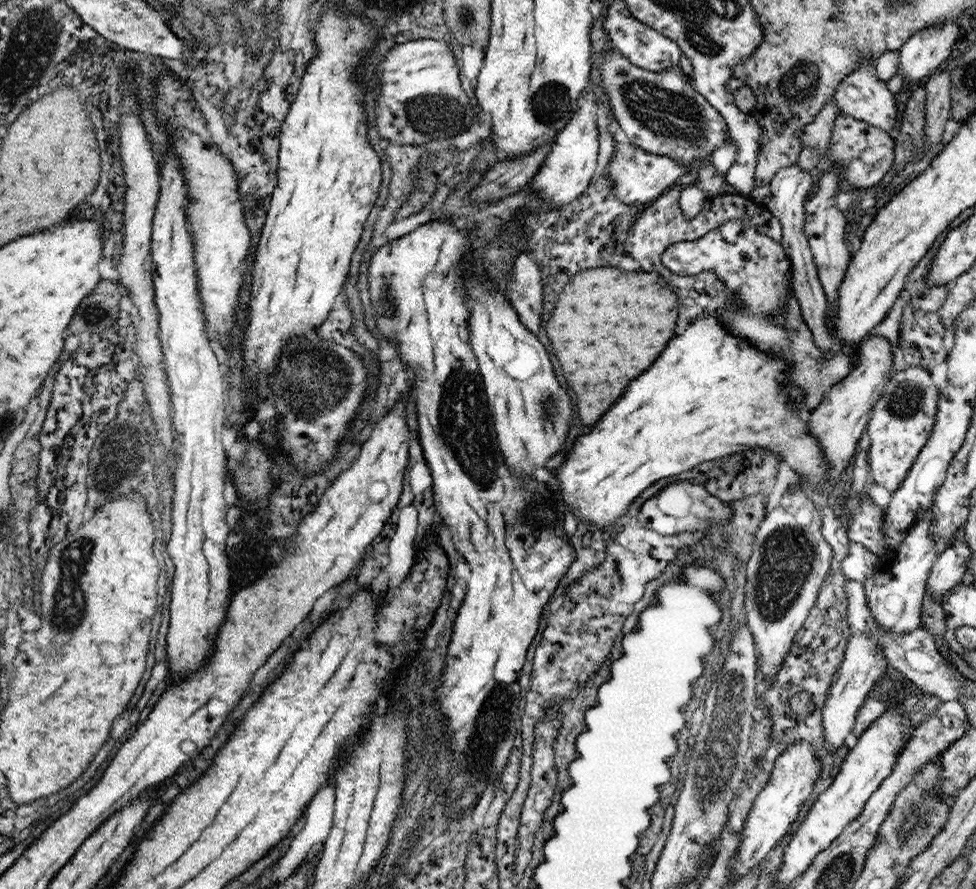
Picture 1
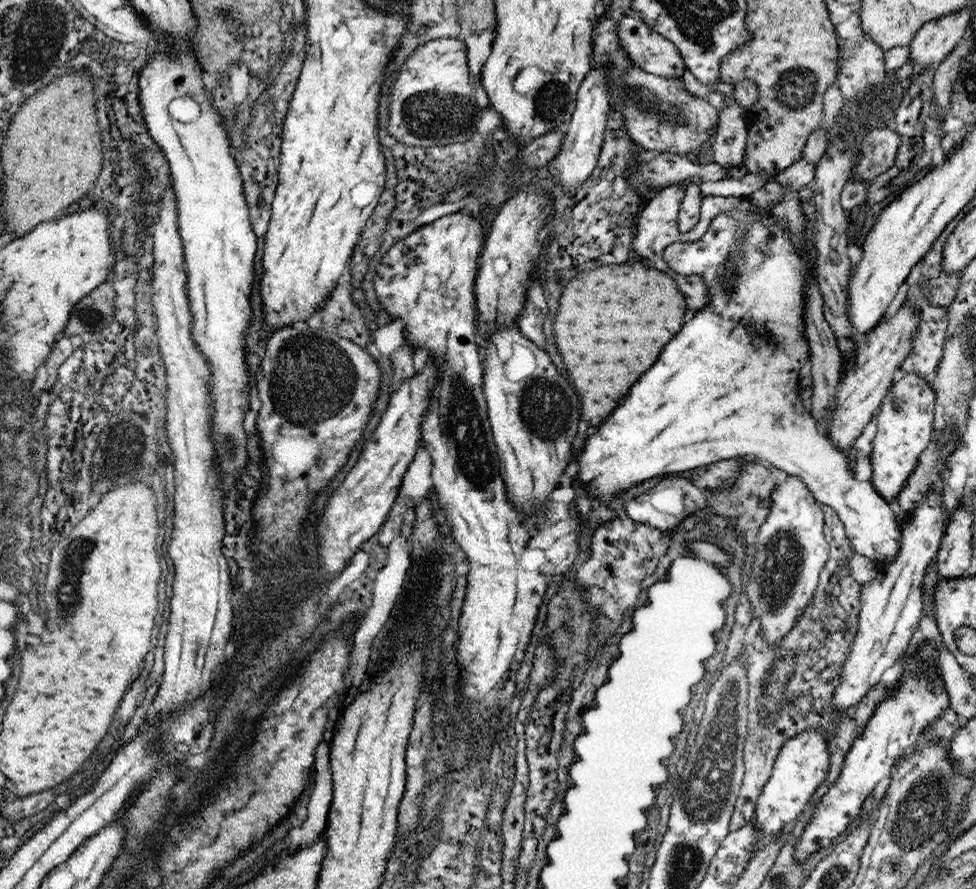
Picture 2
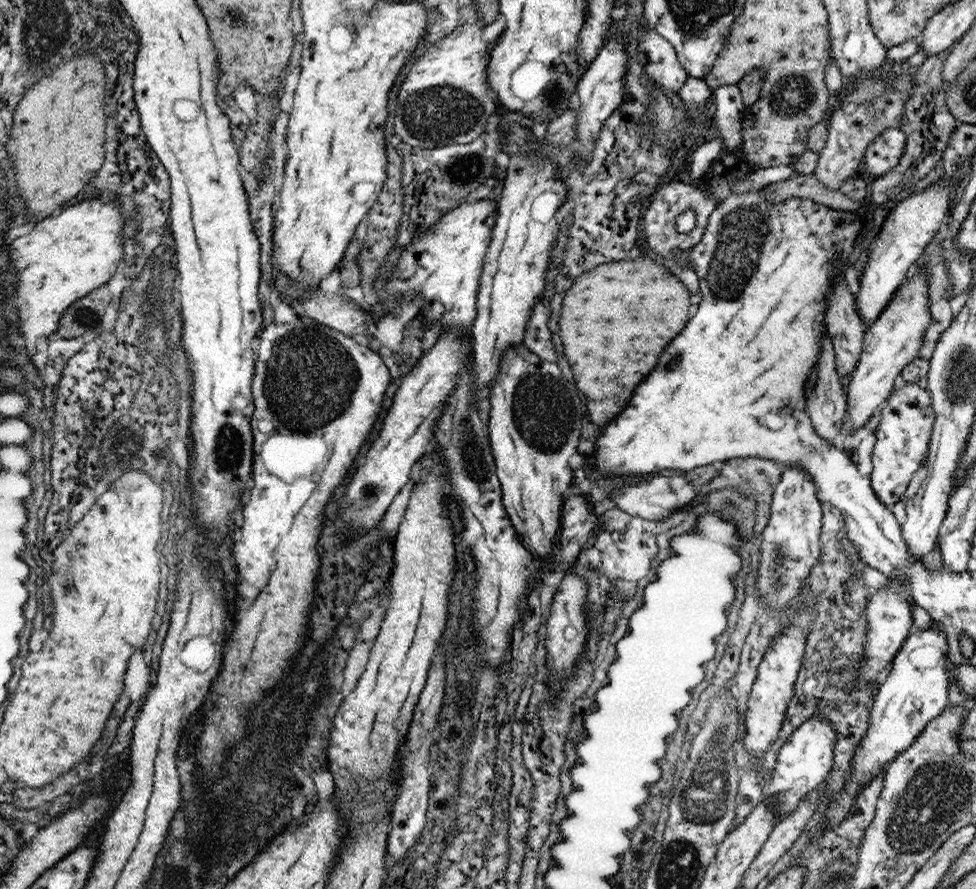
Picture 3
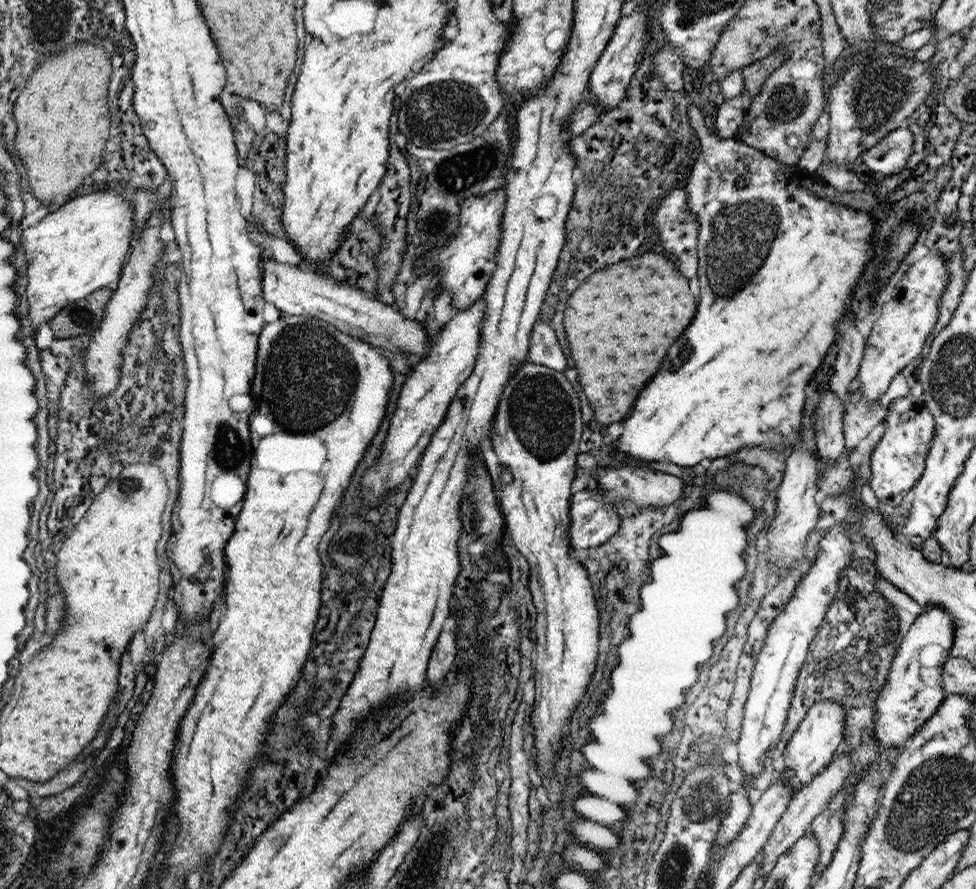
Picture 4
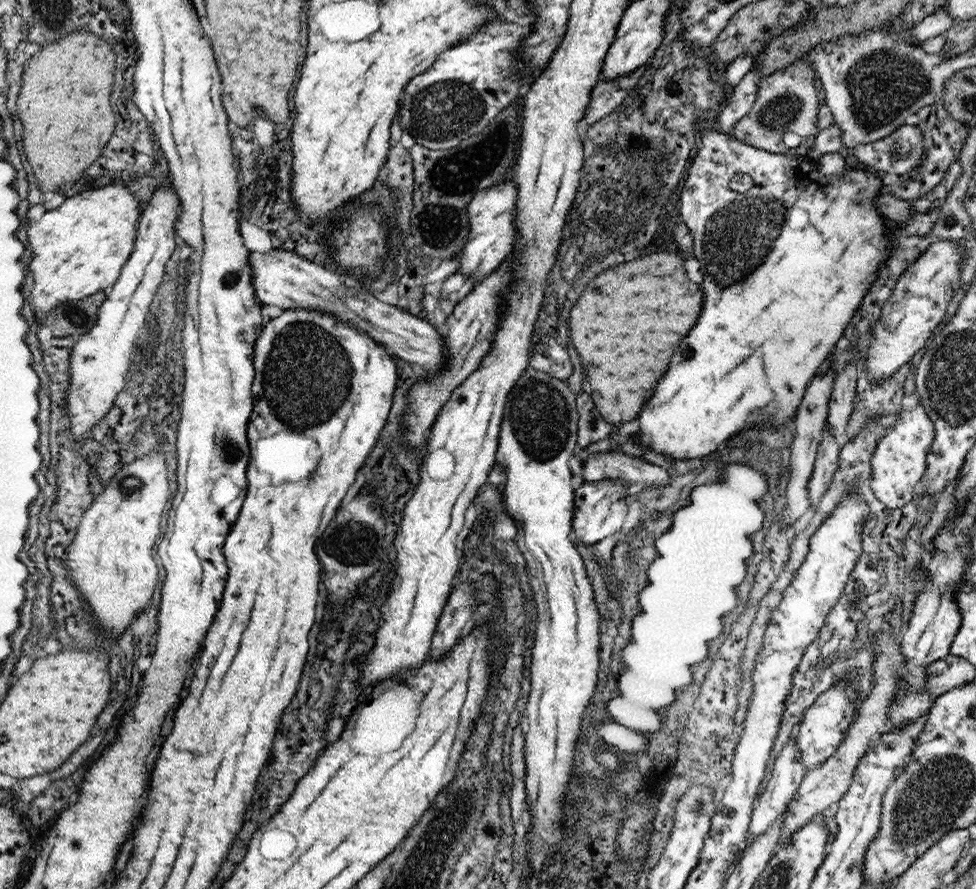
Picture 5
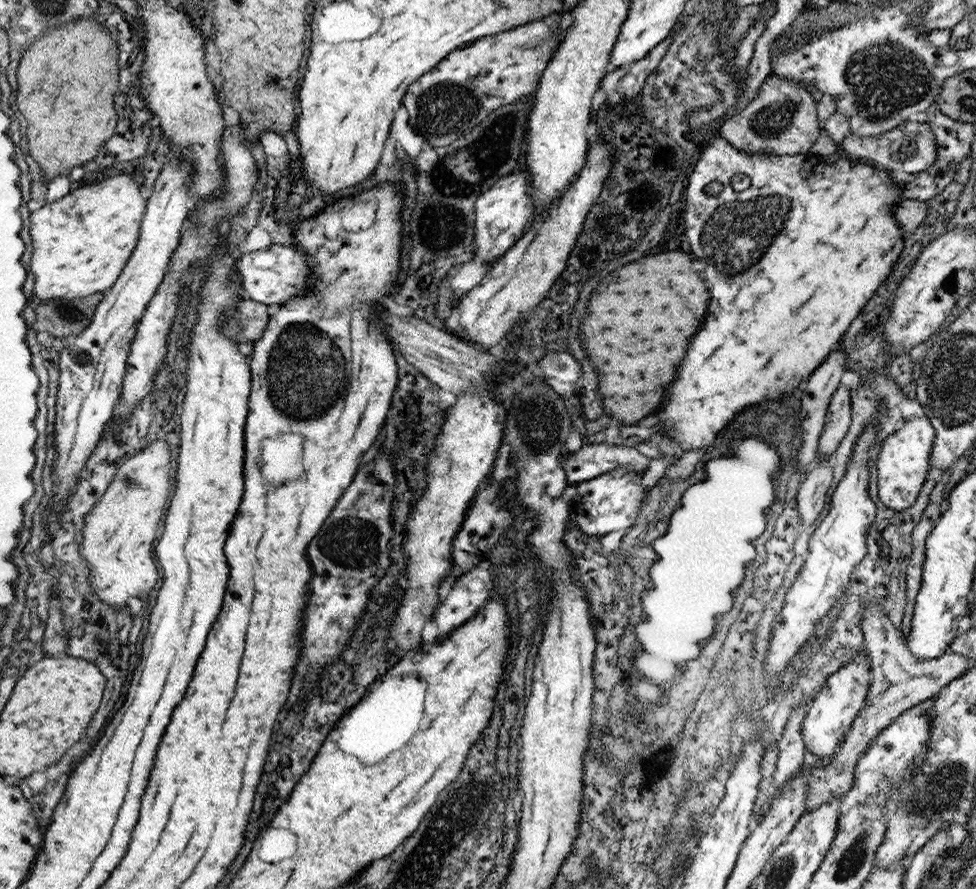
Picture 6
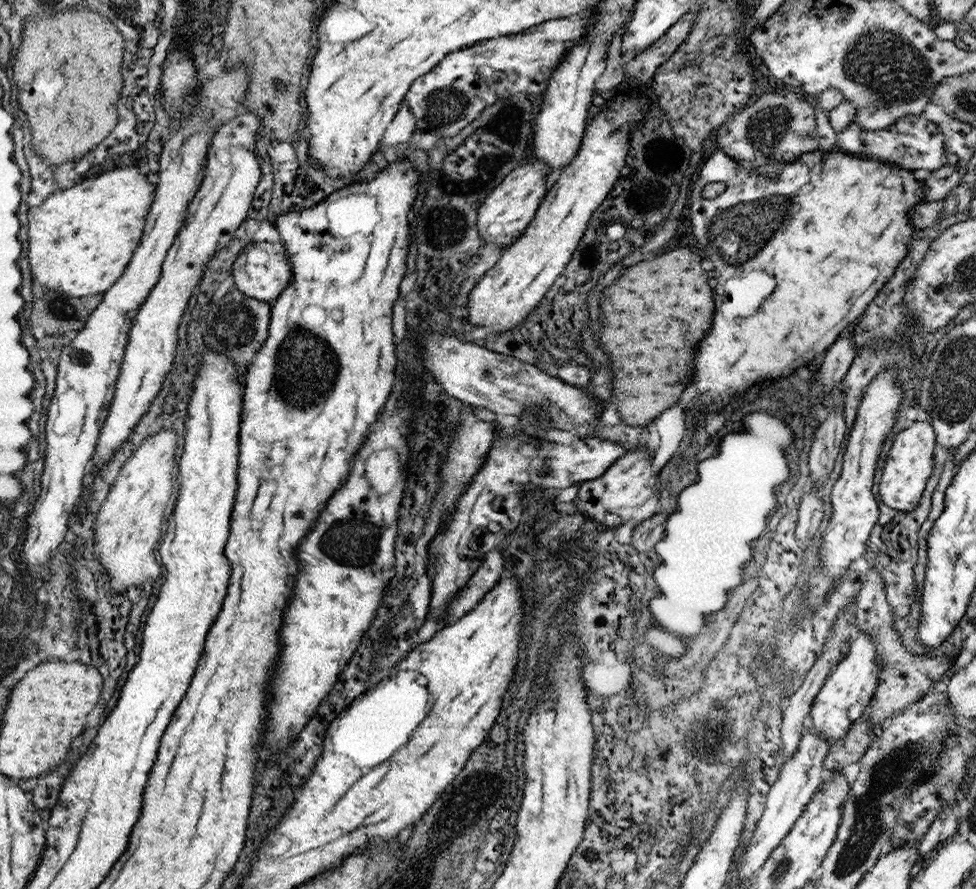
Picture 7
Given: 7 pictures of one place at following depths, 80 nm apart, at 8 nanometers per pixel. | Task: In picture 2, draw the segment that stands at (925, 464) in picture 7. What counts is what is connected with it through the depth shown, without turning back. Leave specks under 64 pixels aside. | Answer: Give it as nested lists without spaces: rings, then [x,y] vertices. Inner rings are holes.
[[[917,372],[899,374],[876,410],[877,433],[869,453],[873,470],[871,484],[885,501],[894,501],[901,494],[917,467],[920,455],[931,444],[939,422],[937,411],[933,387]]]

